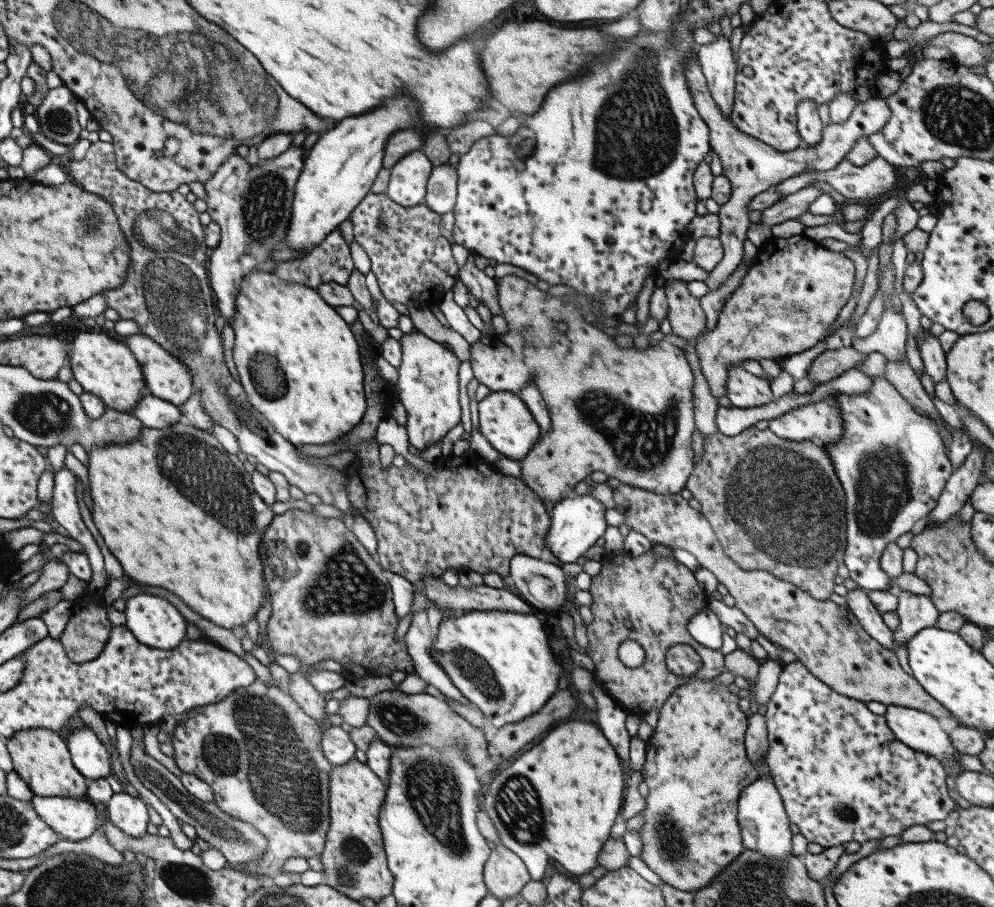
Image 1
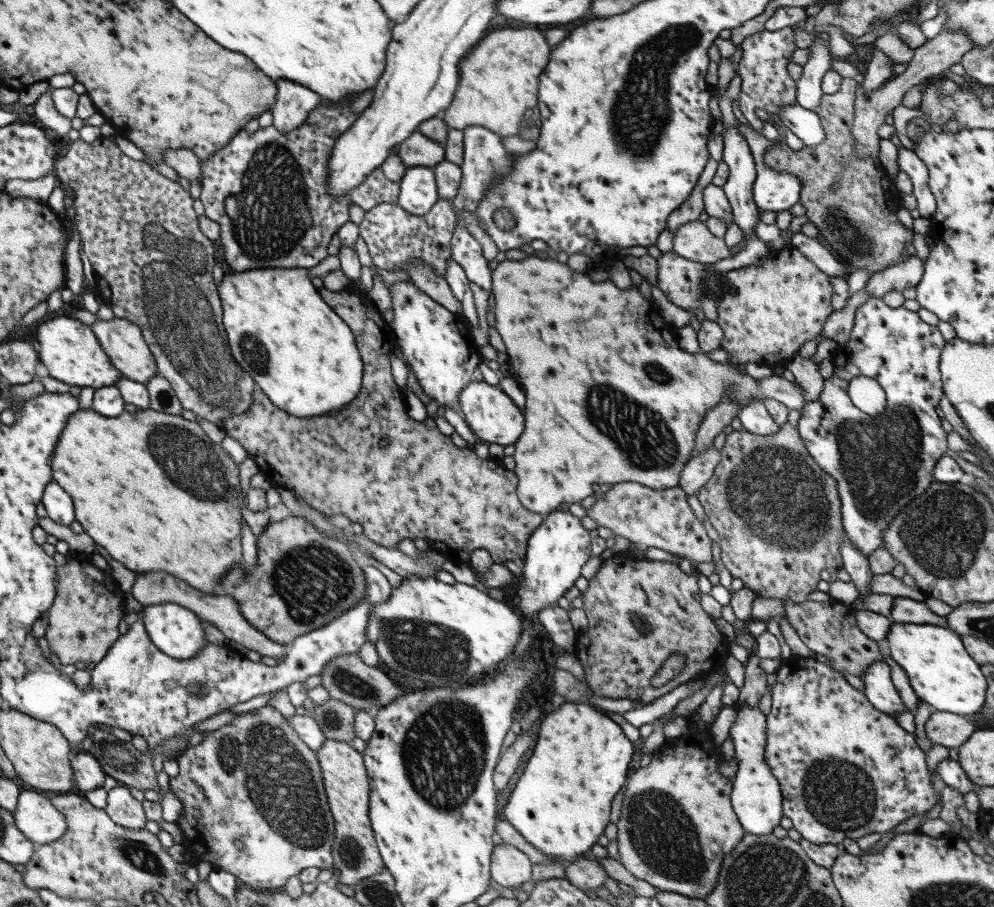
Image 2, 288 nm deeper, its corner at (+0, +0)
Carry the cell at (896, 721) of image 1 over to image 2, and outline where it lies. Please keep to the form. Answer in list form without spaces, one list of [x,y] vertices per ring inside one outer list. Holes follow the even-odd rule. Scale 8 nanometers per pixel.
[[[885,660],[883,662],[873,662],[865,670],[863,684],[865,684],[865,696],[867,696],[867,700],[881,714],[897,720],[897,716],[901,716],[903,712],[909,712],[905,708],[901,696],[897,694],[893,682],[891,682],[889,666],[887,666]]]

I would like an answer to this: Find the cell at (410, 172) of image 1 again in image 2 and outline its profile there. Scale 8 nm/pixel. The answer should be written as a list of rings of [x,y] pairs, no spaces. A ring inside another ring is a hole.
[[[423,166],[407,168],[399,182],[399,196],[395,204],[413,216],[423,216],[437,200],[439,196],[437,196],[433,168],[423,168]]]

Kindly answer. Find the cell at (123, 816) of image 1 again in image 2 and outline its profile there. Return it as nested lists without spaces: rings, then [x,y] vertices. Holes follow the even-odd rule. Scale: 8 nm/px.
[[[117,786],[107,792],[107,806],[103,810],[115,824],[123,826],[125,830],[143,830],[147,822],[141,802],[137,802],[125,786]]]

